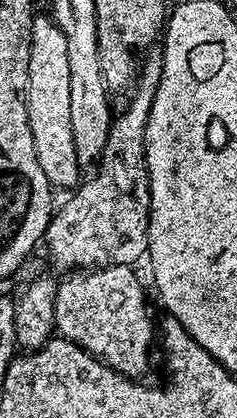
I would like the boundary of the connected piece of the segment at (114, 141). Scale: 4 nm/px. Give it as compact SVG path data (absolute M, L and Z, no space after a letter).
M161 55L149 56L141 61L137 81L129 93L131 96L126 112L119 111L110 126L108 142L96 162L98 176L92 177L87 184L85 181L71 195L75 196L59 212L57 209L51 215L44 237L44 249L50 255L50 264L55 268L55 273L70 274L75 270L93 270L117 264L134 266L141 256L143 259L147 255L150 246L150 175L146 169L146 123L162 77Z

